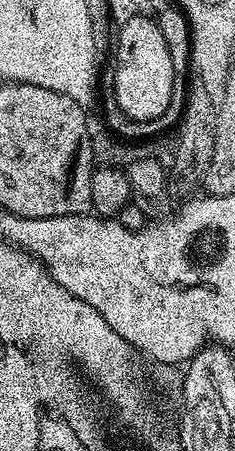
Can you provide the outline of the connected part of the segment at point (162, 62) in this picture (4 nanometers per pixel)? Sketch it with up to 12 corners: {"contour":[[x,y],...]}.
{"contour":[[158,22],[115,37],[114,95],[131,120],[165,115],[176,71]]}

